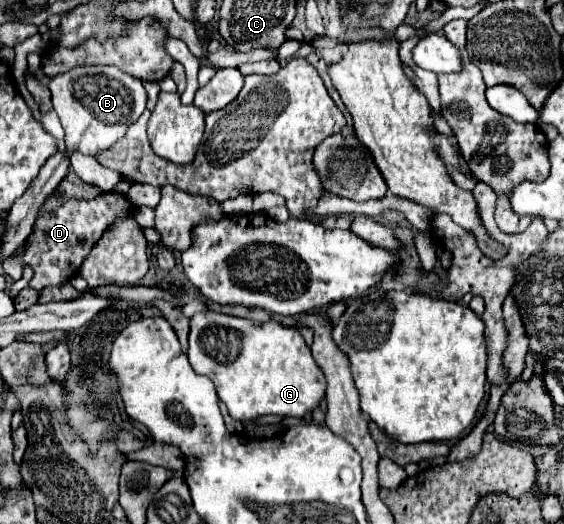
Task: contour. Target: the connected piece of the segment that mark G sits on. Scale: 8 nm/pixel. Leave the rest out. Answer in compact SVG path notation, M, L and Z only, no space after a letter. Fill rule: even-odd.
M196 313L190 319L190 337L188 337L188 351L186 357L192 369L198 375L206 375L216 383L218 399L228 407L230 417L242 423L250 423L262 415L290 415L290 417L304 417L312 413L312 409L324 399L326 379L322 369L312 359L312 353L296 329L282 327L274 319L268 323L256 323L250 319L240 319L224 313ZM234 339L240 343L240 351L234 359Z

